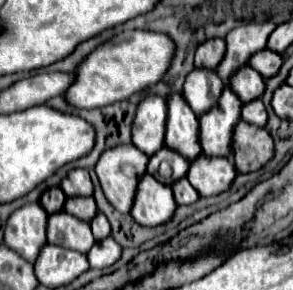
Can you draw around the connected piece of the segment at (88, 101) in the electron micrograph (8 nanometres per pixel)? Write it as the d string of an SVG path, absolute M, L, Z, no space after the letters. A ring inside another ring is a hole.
M122 31L114 35L110 41L100 45L96 51L92 51L84 63L76 71L76 81L74 85L66 91L66 99L78 107L78 109L96 109L96 107L106 107L118 101L130 99L134 93L140 93L156 83L160 83L166 75L166 71L172 65L176 53L176 43L166 35L166 33L156 33L156 31Z

